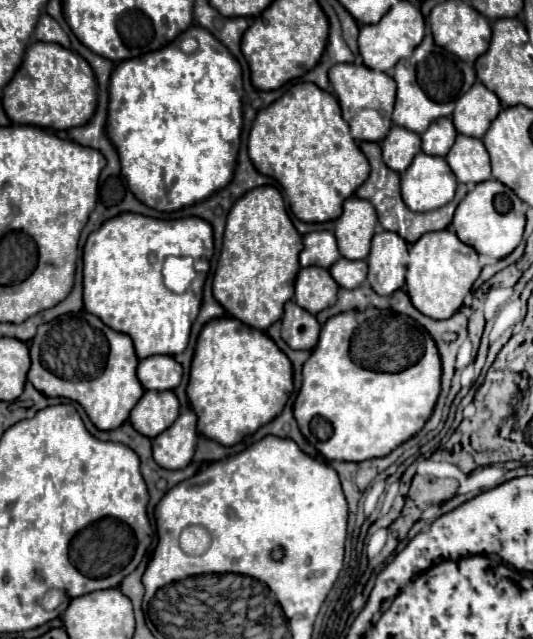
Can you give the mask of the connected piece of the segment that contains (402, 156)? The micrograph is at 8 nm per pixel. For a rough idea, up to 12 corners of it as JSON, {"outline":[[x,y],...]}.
{"outline":[[392,125],[380,141],[384,163],[402,173],[420,151],[420,135]]}

